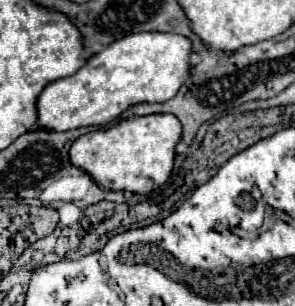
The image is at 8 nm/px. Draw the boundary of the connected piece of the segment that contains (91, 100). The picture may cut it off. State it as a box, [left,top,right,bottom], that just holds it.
[38,32,190,130]

